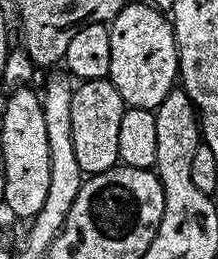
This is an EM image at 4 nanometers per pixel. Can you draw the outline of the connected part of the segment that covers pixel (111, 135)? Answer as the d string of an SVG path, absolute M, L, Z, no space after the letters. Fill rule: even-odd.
M109 79L83 80L71 98L71 138L82 173L106 172L119 164L119 125L127 105Z

